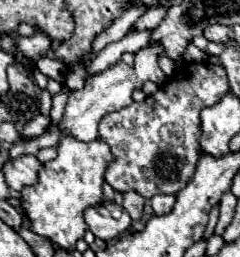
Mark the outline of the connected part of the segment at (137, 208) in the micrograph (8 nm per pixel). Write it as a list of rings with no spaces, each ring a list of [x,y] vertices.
[[[134,191],[124,193],[124,203],[122,205],[128,211],[128,215],[132,217],[132,221],[138,221],[142,217],[142,213],[144,213],[144,199]]]

